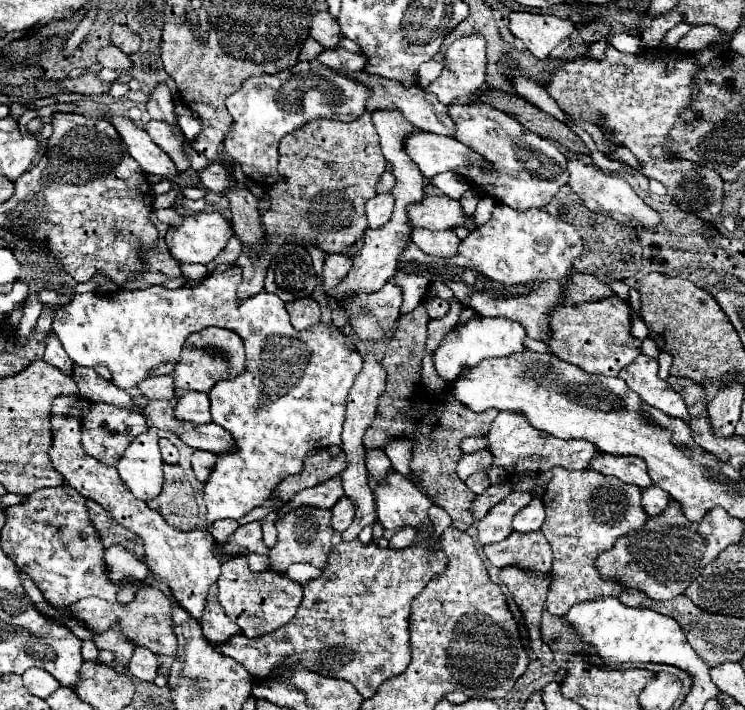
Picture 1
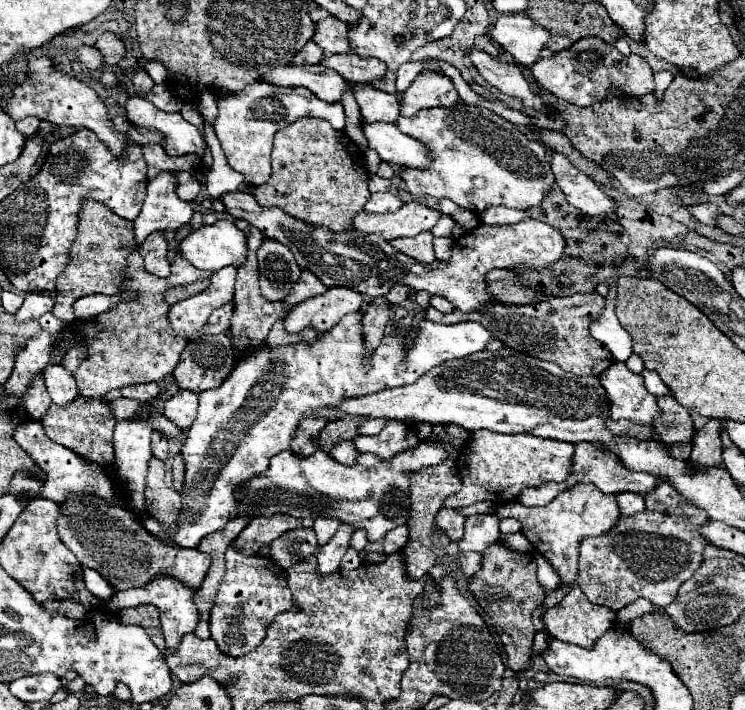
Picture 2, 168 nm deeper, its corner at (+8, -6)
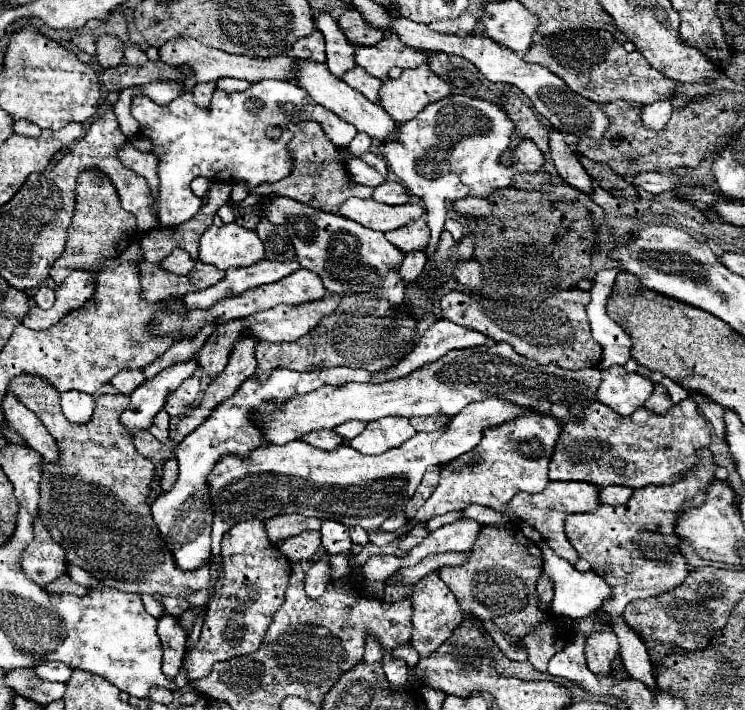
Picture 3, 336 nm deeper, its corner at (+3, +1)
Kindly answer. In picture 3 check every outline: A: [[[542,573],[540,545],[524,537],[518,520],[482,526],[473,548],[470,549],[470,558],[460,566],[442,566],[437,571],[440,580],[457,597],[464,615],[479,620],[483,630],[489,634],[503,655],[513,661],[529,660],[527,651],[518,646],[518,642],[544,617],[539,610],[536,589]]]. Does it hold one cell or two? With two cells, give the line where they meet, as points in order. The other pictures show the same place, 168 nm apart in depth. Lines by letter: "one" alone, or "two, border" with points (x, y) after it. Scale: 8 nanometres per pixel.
A: one

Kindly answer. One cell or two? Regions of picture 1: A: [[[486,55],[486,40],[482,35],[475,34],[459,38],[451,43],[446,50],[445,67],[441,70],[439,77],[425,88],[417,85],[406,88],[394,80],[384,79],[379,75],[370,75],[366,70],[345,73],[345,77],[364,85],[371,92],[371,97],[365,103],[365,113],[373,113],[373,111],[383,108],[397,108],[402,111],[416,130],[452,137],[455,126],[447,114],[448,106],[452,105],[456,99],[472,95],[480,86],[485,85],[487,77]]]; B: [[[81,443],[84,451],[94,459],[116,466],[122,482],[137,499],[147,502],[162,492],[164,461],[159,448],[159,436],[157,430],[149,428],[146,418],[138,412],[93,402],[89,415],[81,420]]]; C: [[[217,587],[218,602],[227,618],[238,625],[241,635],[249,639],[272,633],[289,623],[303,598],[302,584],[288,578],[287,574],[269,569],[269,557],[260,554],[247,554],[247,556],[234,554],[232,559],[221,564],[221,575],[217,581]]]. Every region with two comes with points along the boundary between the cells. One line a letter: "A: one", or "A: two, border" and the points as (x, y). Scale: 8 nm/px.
A: two, border (424, 89), (432, 93), (440, 102), (447, 106)
B: two, border (149, 428), (139, 433), (127, 445), (116, 465)
C: two, border (247, 556), (248, 567), (252, 571), (268, 568)

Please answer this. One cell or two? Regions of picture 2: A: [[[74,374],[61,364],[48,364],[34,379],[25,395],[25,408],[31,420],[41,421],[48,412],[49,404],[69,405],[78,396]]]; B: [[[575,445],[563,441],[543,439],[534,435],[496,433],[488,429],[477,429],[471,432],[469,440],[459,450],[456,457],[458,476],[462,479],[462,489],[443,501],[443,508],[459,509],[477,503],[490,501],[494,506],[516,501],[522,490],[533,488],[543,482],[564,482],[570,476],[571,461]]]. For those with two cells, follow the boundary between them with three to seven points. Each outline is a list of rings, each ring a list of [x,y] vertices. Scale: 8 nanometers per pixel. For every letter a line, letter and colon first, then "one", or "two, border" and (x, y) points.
A: two, border (43, 372), (43, 382), (50, 402)
B: one

